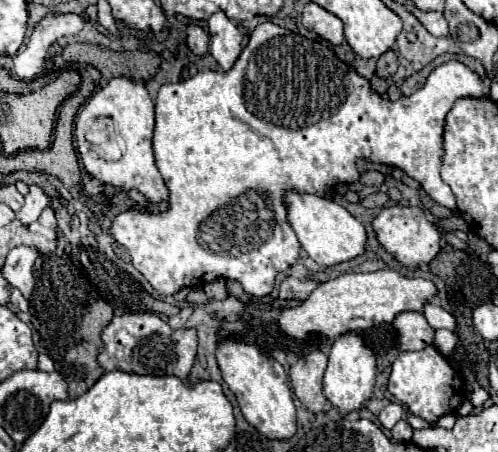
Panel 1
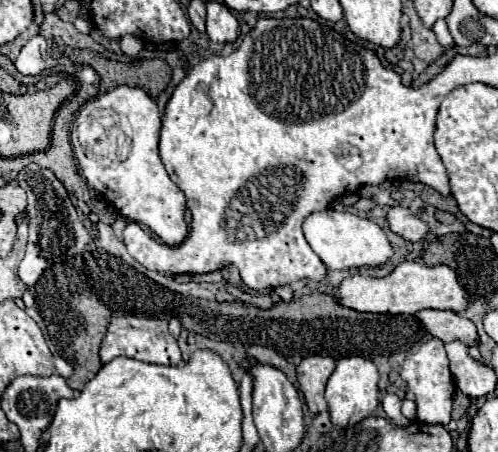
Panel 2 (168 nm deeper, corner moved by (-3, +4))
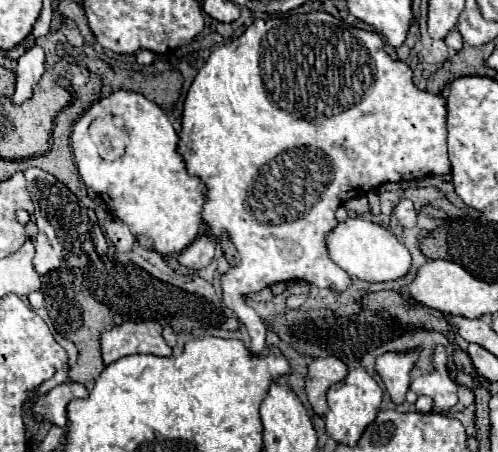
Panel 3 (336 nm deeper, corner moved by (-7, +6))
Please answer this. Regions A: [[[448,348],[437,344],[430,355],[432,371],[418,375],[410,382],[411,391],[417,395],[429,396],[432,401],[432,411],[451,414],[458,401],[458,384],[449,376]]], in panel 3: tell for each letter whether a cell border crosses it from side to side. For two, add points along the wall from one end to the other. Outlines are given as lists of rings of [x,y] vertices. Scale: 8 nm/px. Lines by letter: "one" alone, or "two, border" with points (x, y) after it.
A: one

